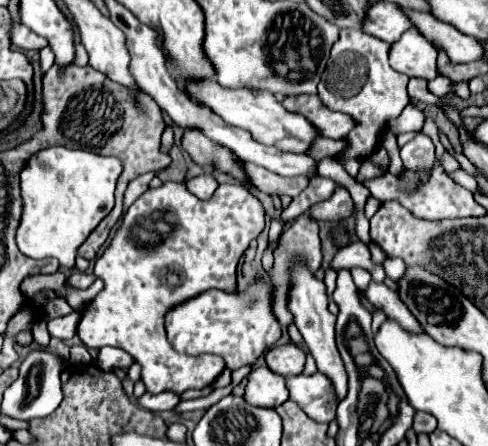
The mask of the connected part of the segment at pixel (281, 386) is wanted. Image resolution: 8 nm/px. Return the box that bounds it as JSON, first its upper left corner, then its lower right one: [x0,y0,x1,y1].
[246,365,288,407]

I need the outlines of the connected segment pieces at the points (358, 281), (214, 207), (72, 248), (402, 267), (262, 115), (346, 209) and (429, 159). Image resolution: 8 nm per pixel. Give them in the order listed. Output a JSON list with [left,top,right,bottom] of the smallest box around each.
[[350,267,370,291],[76,181,264,395],[16,147,122,270],[384,257,406,281],[186,79,316,153],[308,185,352,221],[400,133,436,171]]

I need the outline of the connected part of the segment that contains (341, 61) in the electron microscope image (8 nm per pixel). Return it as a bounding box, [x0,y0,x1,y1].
[318,29,410,161]

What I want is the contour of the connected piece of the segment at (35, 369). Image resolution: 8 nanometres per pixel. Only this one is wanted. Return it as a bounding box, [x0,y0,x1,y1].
[2,349,66,421]

